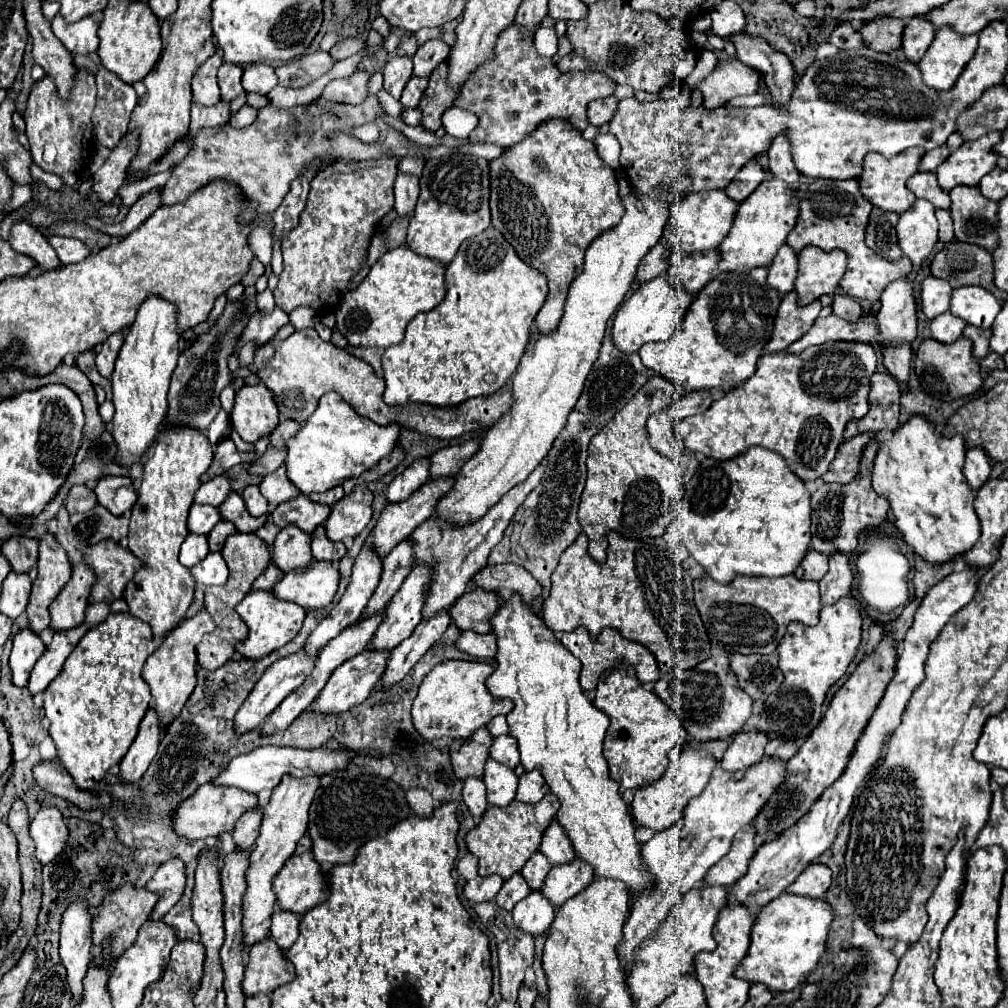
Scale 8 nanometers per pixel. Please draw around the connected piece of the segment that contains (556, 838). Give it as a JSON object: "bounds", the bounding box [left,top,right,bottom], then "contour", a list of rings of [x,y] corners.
{"bounds":[540,820,574,866],"contour":[[[556,820],[544,832],[540,852],[548,858],[550,866],[560,866],[560,864],[566,864],[566,862],[574,860],[574,848],[572,848],[568,836],[564,834],[562,826]]]}

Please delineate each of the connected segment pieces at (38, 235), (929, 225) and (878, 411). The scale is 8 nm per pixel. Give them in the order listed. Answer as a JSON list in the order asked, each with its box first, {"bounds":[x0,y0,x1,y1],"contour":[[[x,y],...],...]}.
[{"bounds":[8,220,60,272],"contour":[[[26,220],[12,224],[8,242],[16,252],[28,254],[30,258],[34,258],[38,268],[42,268],[46,272],[56,270],[60,266],[60,260],[58,260],[54,248],[48,244],[48,238],[42,232],[38,232],[32,224],[28,224]]]},{"bounds":[896,198,938,270],"contour":[[[918,198],[910,210],[900,214],[896,232],[904,256],[908,256],[914,264],[914,270],[918,270],[938,242],[938,222],[934,216],[934,206]]]},{"bounds":[842,372,900,440],"contour":[[[874,372],[870,378],[870,394],[868,394],[870,410],[862,420],[852,420],[846,424],[842,434],[844,440],[854,438],[862,432],[894,432],[898,428],[898,412],[900,412],[900,386],[886,372]]]}]

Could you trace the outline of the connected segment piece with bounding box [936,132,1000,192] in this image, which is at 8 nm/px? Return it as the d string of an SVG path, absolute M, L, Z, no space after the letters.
M990 132L974 142L964 142L956 152L952 152L948 156L948 160L944 164L938 166L938 170L936 170L938 186L942 186L942 190L946 190L946 192L950 192L954 186L978 186L982 176L986 176L990 170L996 168L998 154L994 152L994 144L998 144L998 142L1000 142L1000 132Z

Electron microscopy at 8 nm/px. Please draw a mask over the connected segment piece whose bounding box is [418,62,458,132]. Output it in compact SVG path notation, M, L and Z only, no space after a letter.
M442 62L442 64L432 72L430 84L428 84L428 88L424 90L424 96L422 96L420 104L418 104L418 110L422 112L422 122L420 122L420 126L426 128L426 130L430 130L430 132L436 132L436 130L442 126L440 118L442 118L444 110L450 108L452 102L454 102L456 96L458 96L456 90L446 84L446 76L448 76L448 64Z

